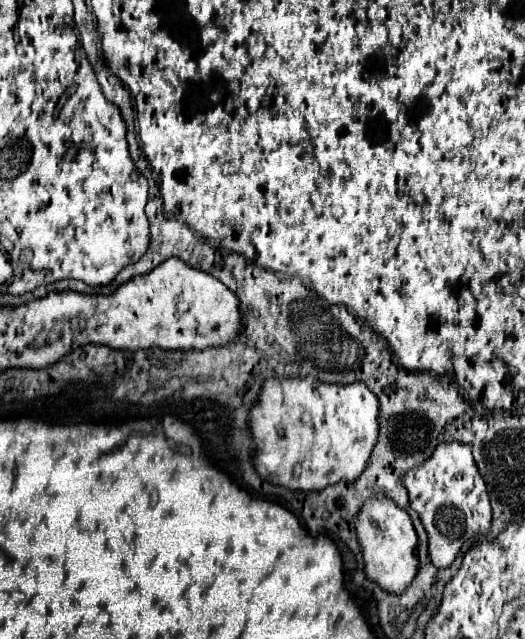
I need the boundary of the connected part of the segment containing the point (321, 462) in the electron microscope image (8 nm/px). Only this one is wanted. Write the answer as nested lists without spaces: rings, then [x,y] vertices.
[[[272,378],[264,382],[260,402],[252,408],[250,426],[254,436],[256,470],[264,480],[288,490],[324,490],[338,482],[354,484],[368,466],[380,432],[378,398],[362,384],[322,384],[312,378]]]

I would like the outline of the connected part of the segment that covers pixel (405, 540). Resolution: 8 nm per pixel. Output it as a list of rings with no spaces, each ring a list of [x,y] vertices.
[[[388,498],[368,500],[362,506],[360,518],[356,522],[356,530],[358,530],[360,546],[364,548],[368,578],[372,578],[382,590],[400,596],[416,578],[420,566],[418,552],[416,552],[418,536],[410,516]]]

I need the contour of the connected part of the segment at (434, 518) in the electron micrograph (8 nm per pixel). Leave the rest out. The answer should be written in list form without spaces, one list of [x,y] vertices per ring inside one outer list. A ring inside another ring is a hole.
[[[440,444],[432,458],[404,476],[410,506],[418,512],[428,532],[428,552],[436,568],[450,568],[462,546],[478,536],[486,536],[492,524],[492,508],[486,484],[476,468],[468,444]]]

